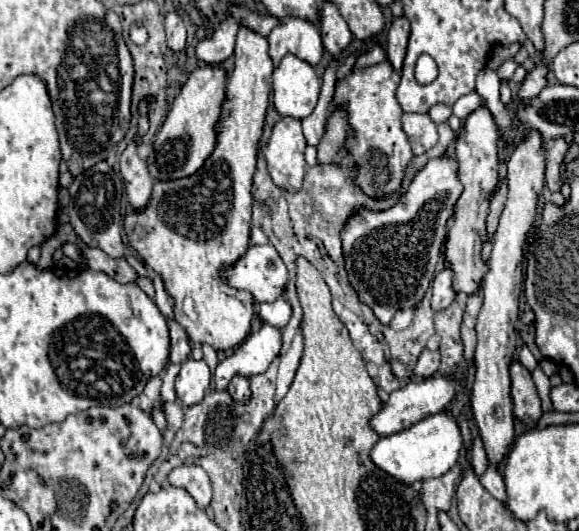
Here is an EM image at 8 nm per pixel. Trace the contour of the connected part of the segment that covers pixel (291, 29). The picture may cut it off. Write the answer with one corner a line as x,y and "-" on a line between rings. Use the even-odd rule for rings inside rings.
284,18
282,24
270,32
268,42
274,64
280,64
280,60
290,52
316,66
324,54
320,28
306,18

